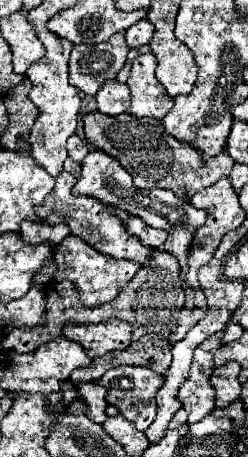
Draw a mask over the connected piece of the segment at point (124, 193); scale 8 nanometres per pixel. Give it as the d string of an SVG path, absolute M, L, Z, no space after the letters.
M91 151L83 161L81 161L81 177L77 179L75 187L73 187L75 195L89 195L95 197L97 201L123 209L129 215L137 215L141 217L147 225L157 227L157 229L165 229L169 231L171 243L165 243L165 251L173 253L179 259L181 265L181 273L185 275L185 265L187 265L187 249L191 245L193 233L197 231L199 225L205 223L205 211L197 211L191 203L177 199L171 191L167 189L137 189L133 187L133 179L131 175L117 163L117 159L113 159L111 155L103 153L103 151Z

